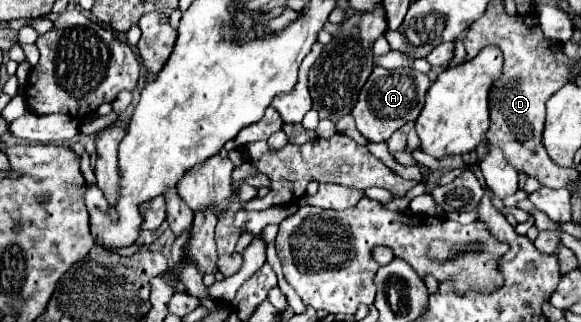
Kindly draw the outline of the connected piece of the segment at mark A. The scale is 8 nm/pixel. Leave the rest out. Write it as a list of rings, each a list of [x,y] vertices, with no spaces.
[[[375,67],[373,73],[369,75],[367,83],[363,85],[359,93],[359,101],[353,107],[351,115],[355,117],[359,133],[367,141],[387,141],[397,129],[401,129],[407,123],[413,123],[419,115],[419,111],[425,105],[425,93],[429,89],[429,77],[415,71],[413,67],[401,67],[401,69],[385,69],[385,67]]]

